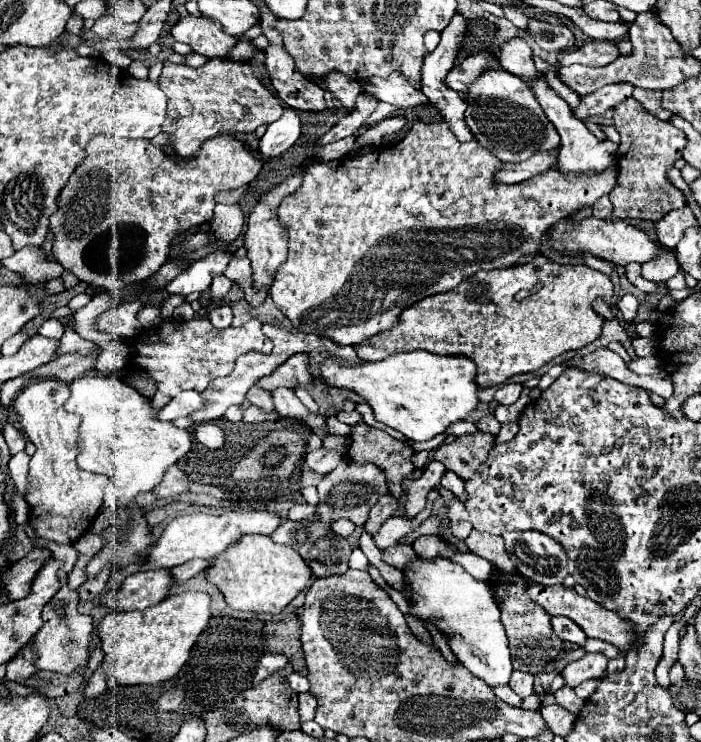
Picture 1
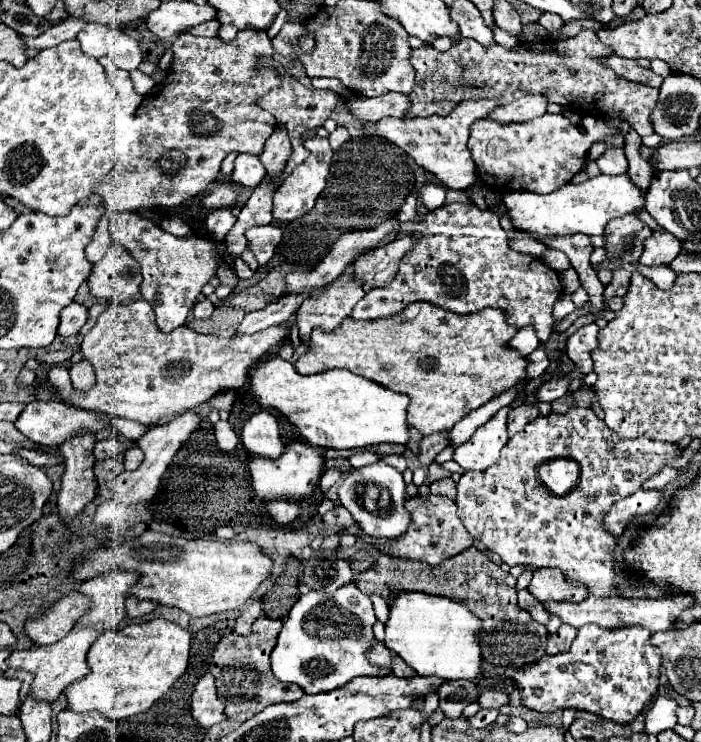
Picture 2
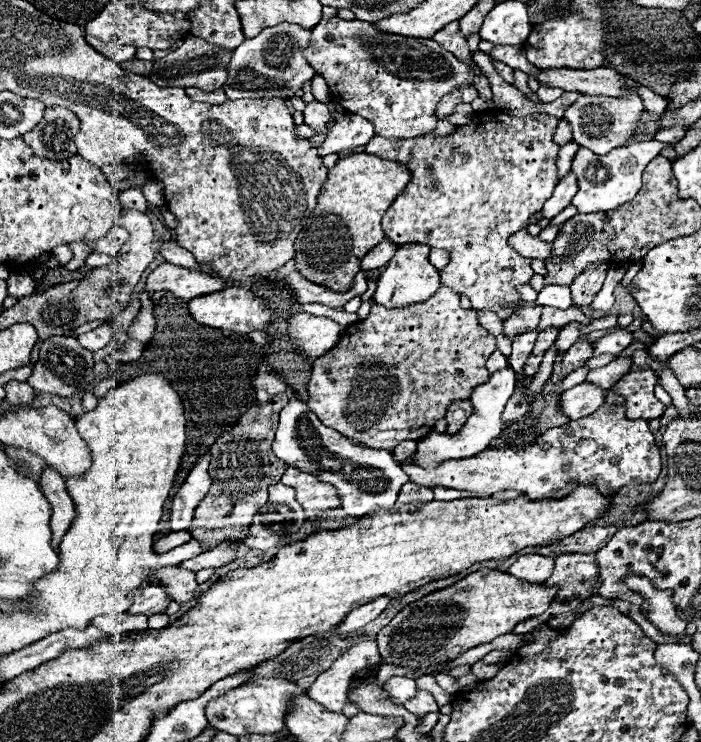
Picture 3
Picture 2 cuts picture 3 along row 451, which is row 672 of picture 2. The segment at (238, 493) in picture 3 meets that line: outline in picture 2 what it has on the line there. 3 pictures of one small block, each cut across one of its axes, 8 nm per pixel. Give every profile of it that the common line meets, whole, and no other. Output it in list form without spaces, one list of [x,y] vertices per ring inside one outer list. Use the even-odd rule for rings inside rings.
[[[260,616],[252,624],[252,634],[250,636],[236,636],[232,632],[232,634],[224,636],[218,642],[218,646],[216,646],[214,654],[212,654],[210,672],[216,678],[218,696],[226,706],[224,716],[228,720],[246,722],[248,718],[262,712],[270,704],[294,702],[304,694],[304,690],[298,684],[284,684],[284,682],[276,680],[276,676],[272,676],[270,652],[276,646],[276,638],[280,634],[280,628],[282,628],[280,620]],[[244,694],[252,694],[252,696],[244,696]]]

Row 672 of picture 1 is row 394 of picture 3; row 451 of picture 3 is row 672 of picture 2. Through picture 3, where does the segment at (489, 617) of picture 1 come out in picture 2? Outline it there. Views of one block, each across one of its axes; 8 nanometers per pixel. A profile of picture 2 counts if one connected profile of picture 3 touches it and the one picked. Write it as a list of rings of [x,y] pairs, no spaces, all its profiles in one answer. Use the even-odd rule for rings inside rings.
[[[390,592],[384,644],[394,650],[418,676],[438,676],[444,680],[478,680],[482,676],[480,632],[482,620],[468,608],[446,596],[424,592]]]

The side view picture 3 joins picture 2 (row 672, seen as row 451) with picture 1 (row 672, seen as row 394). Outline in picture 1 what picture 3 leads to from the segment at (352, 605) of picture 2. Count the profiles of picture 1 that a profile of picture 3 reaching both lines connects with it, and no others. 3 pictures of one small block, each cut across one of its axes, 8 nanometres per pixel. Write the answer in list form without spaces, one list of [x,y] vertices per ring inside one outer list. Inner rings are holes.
[[[290,672],[288,682],[290,682],[290,686],[292,686],[294,692],[308,692],[308,678],[304,678],[302,674]]]

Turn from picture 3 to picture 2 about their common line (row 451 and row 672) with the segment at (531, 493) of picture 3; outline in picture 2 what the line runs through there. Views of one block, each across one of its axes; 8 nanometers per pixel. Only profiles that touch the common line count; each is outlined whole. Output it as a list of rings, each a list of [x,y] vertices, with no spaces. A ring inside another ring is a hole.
[[[582,626],[566,654],[544,656],[524,670],[484,666],[484,676],[508,676],[520,688],[522,704],[538,712],[578,708],[594,712],[606,720],[628,724],[650,702],[658,690],[658,670],[662,664],[660,648],[650,644],[652,632],[642,626],[600,628]]]

